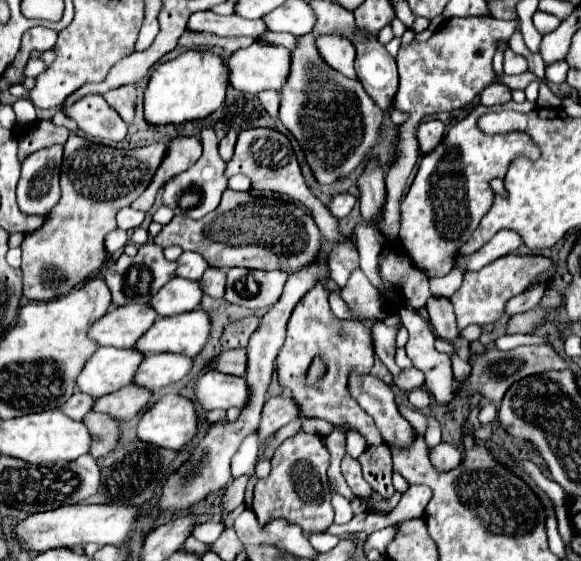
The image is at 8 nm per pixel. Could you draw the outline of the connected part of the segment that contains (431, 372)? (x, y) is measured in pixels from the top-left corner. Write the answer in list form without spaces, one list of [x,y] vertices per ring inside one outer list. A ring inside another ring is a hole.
[[[407,303],[401,305],[399,317],[409,331],[409,341],[405,345],[405,351],[413,365],[423,371],[425,375],[425,387],[435,399],[437,405],[449,405],[453,399],[453,369],[451,369],[451,357],[447,353],[439,353],[433,347],[435,335],[421,327],[425,321],[415,313],[415,309]]]

